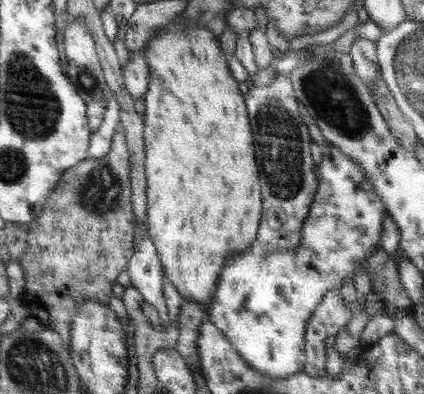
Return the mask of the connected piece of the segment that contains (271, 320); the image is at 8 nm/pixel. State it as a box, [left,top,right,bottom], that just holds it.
[207,148,387,378]

